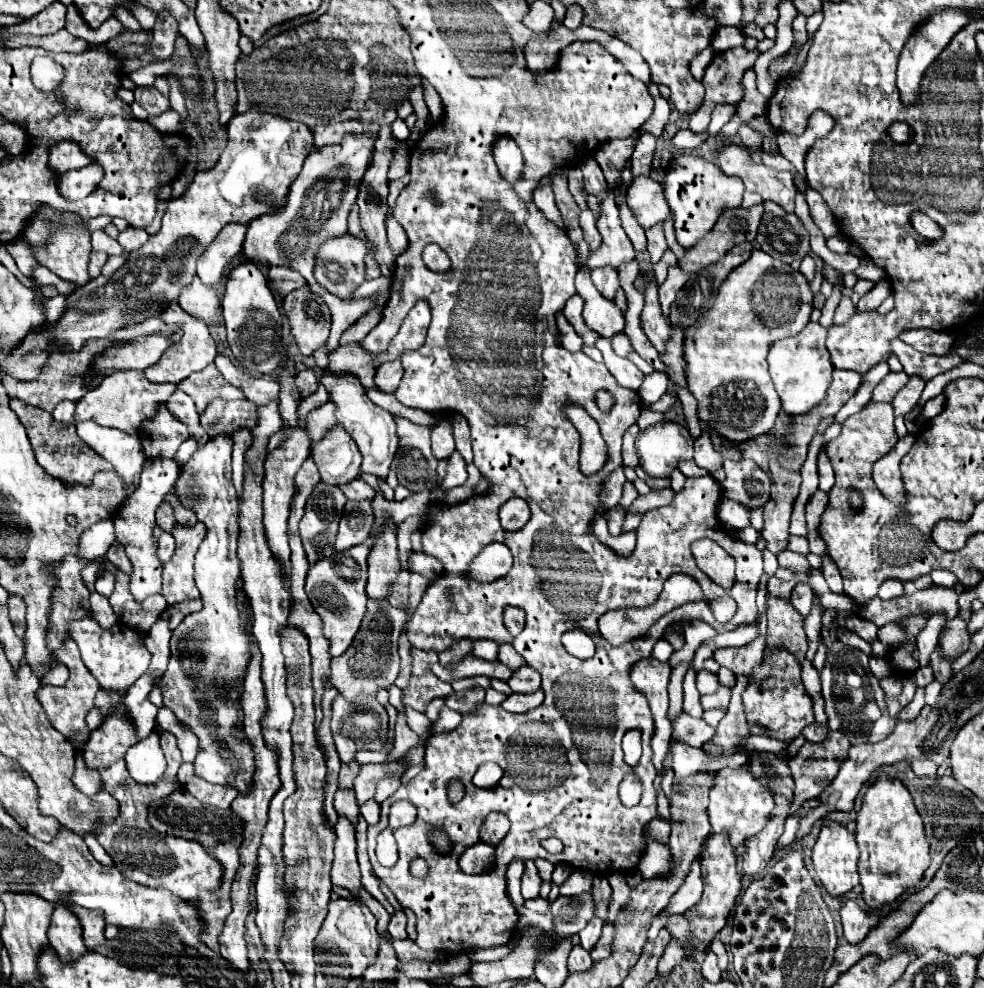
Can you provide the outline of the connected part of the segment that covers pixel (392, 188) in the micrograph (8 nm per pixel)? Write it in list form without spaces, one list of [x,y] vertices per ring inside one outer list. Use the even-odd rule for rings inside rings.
[[[402,176],[400,179],[392,180],[389,182],[387,204],[390,208],[394,208],[398,197],[398,192],[400,192],[400,190],[402,190],[406,184],[408,184],[408,182],[404,182],[404,176]]]

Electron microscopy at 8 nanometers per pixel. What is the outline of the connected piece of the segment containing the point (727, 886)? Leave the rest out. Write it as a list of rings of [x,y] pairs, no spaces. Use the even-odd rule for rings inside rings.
[[[724,832],[708,834],[704,850],[700,854],[700,868],[702,868],[702,880],[704,880],[702,898],[688,912],[678,914],[674,918],[668,918],[668,924],[666,924],[668,932],[672,936],[676,936],[678,940],[682,940],[684,944],[688,944],[692,950],[704,952],[706,946],[710,944],[710,940],[726,924],[726,918],[730,916],[730,910],[732,910],[732,906],[736,902],[736,896],[738,896],[740,888],[742,888],[736,864],[738,864],[736,862],[736,852],[734,852],[734,848],[732,848],[732,844],[728,840],[728,834],[724,834]]]

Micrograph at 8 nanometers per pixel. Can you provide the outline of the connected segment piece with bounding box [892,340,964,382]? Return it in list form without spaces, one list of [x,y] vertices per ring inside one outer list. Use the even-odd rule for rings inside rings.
[[[892,340],[892,352],[898,356],[898,360],[904,366],[904,372],[912,378],[918,376],[922,380],[930,380],[942,372],[948,372],[950,368],[964,364],[964,360],[960,360],[958,356],[946,354],[946,356],[926,356],[920,354],[918,350],[914,350],[910,344],[902,342],[902,340]]]

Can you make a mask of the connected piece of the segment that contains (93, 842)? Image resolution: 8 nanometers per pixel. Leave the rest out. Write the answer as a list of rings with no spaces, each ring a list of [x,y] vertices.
[[[86,834],[86,836],[84,836],[84,841],[87,844],[88,848],[90,849],[92,855],[94,856],[94,858],[96,858],[96,860],[98,860],[98,862],[108,867],[115,866],[111,857],[107,854],[104,848],[99,844],[98,840],[96,840],[96,838],[92,836],[92,834],[90,834],[90,836]]]

